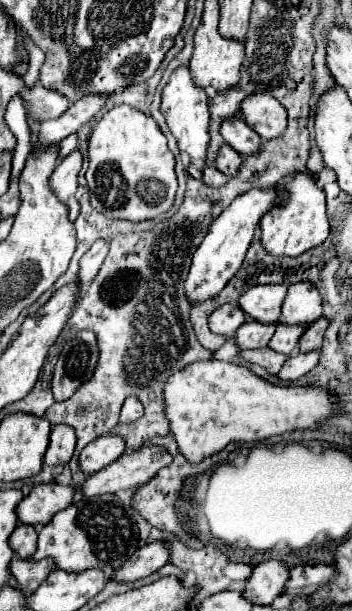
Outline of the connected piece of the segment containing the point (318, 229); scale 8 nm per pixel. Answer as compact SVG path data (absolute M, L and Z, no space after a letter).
M298 172L288 182L282 182L280 188L290 192L290 198L284 206L274 208L260 220L260 242L262 248L272 256L300 256L302 252L308 252L310 248L316 248L322 244L328 234L328 218L326 218L326 196L322 190L318 190L316 180Z

